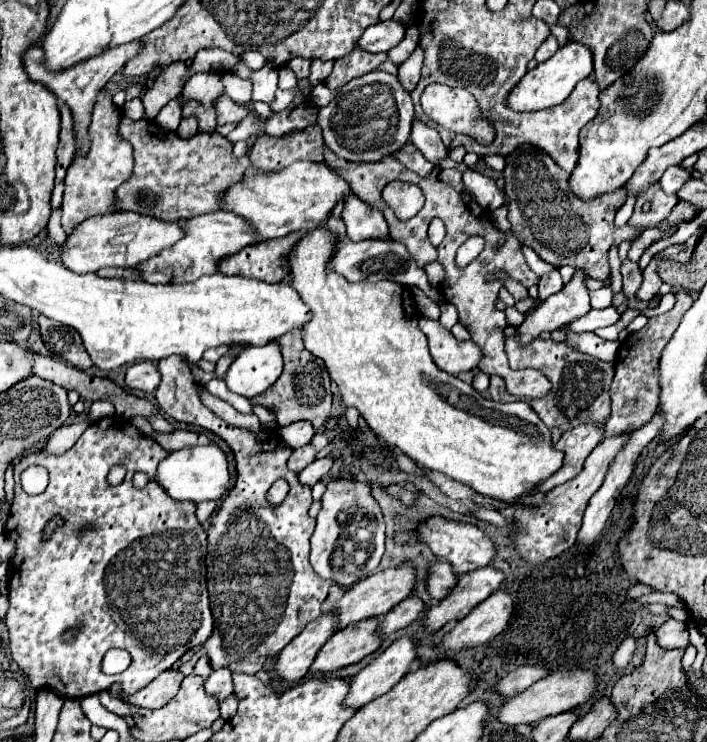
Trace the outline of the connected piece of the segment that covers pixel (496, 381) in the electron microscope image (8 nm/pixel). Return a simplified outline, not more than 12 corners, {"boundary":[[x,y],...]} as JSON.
{"boundary":[[500,376],[490,378],[490,396],[496,402],[513,402]]}

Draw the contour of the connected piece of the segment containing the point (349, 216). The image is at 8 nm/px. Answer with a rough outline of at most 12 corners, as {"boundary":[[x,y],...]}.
{"boundary":[[358,196],[344,202],[342,220],[352,242],[392,240],[380,210]]}

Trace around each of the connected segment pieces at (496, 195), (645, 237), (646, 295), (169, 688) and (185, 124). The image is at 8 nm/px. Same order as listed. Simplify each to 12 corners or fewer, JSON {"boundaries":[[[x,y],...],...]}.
{"boundaries":[[[468,172],[464,190],[484,210],[504,204],[504,194],[494,180]],[[646,229],[632,243],[628,259],[637,263],[646,248],[675,230]],[[658,266],[642,270],[644,282],[638,300],[650,300],[664,284],[658,276]],[[176,668],[162,672],[144,690],[124,696],[120,686],[112,698],[148,709],[168,704],[184,674]],[[184,118],[176,130],[180,138],[198,134],[196,118]]]}

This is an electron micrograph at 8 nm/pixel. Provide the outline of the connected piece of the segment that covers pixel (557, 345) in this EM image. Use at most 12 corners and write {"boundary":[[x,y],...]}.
{"boundary":[[506,338],[512,370],[552,382],[528,400],[548,428],[608,418],[614,362],[552,338]]}

